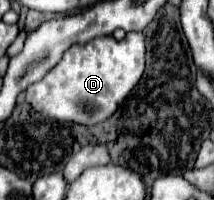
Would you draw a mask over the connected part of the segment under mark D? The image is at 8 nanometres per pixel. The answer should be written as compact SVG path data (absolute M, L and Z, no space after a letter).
M127 32L123 40L97 36L87 44L73 44L61 60L35 84L27 88L27 102L43 116L77 124L99 124L107 120L119 102L127 98L145 70L145 40L141 32Z

